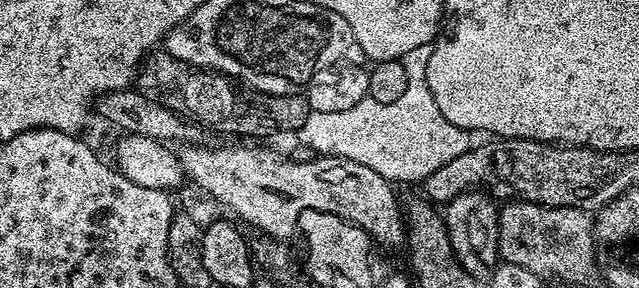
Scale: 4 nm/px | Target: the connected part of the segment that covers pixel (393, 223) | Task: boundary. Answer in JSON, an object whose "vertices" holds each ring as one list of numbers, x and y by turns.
{"vertices":[[199,143,190,144,179,153,182,174,187,176,207,194,234,213,245,222,259,230,277,237,286,229,286,222,298,218,305,210,317,210,320,213,338,213,340,216,351,212,351,222,360,225,372,241,383,245,400,245,405,241,405,213,395,198,396,186,377,175,377,171,362,166,349,159,340,157,308,157,305,161,289,159,279,152,267,147,253,147,251,143,235,143,223,147,201,147]]}

